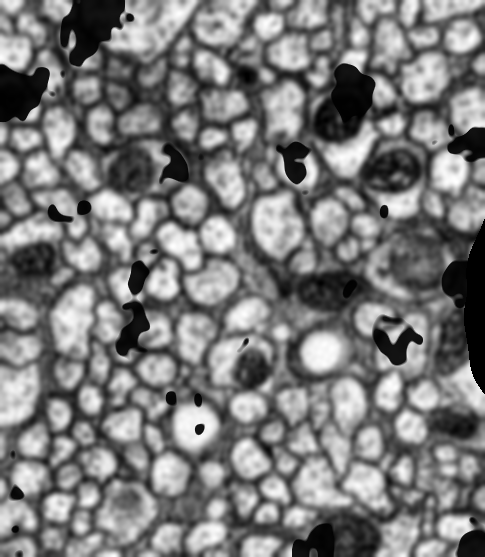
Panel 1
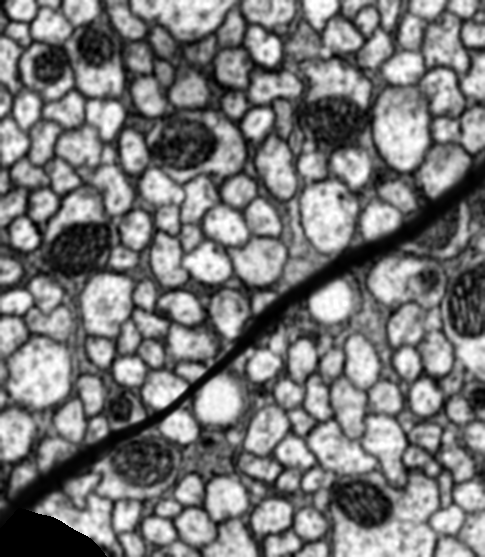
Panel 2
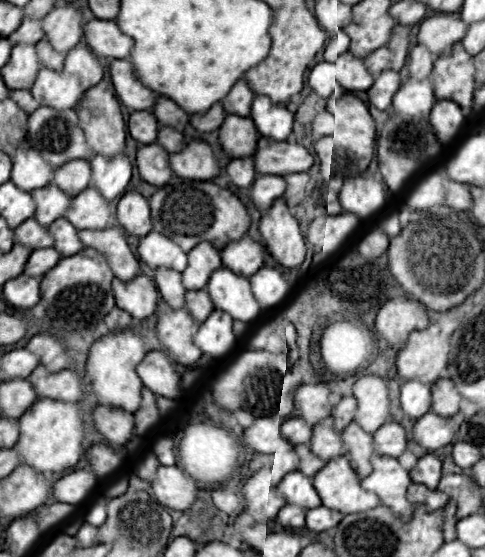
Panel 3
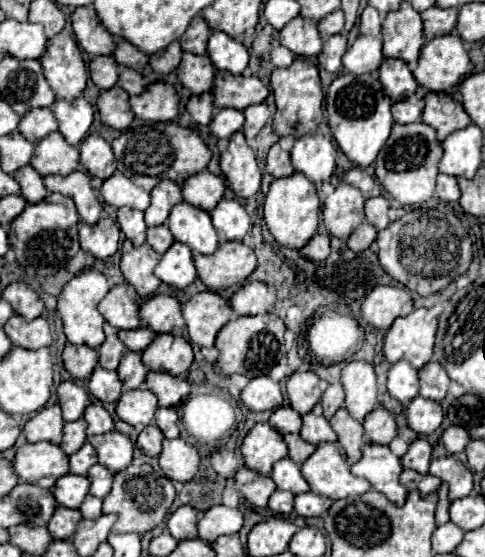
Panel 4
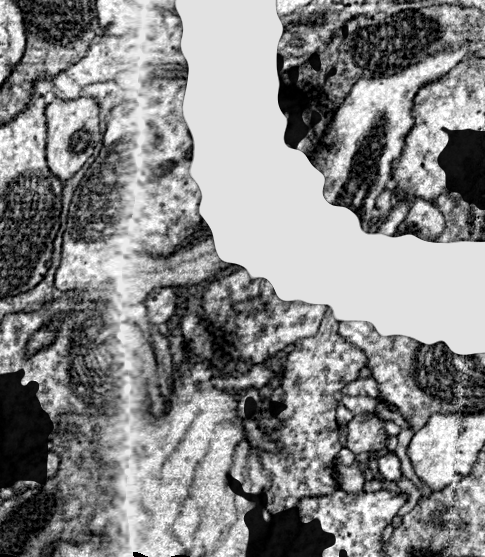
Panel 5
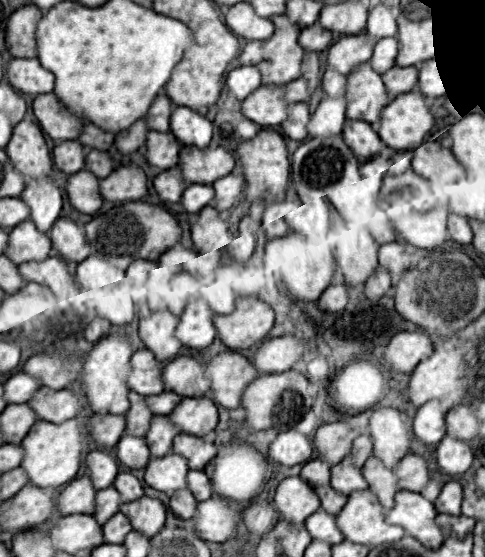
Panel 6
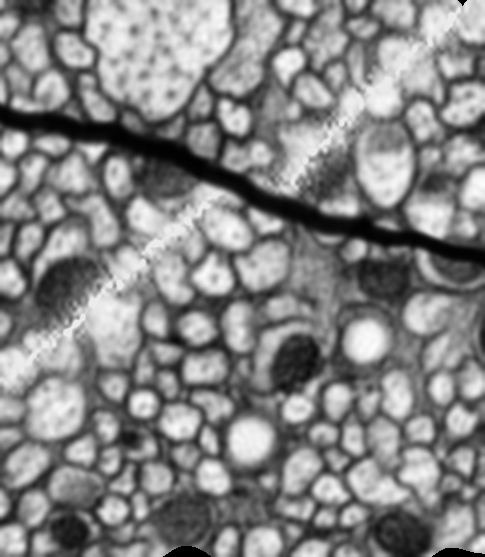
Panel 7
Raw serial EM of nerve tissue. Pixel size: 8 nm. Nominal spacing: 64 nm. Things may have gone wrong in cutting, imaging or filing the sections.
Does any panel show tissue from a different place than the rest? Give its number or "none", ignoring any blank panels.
5

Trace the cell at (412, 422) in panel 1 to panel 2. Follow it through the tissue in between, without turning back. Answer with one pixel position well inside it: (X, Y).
(426, 399)

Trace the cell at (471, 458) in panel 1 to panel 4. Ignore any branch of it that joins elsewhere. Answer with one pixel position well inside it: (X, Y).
(480, 458)

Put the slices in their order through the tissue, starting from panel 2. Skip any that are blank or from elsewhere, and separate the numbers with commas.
2, 7, 3, 4, 6, 1

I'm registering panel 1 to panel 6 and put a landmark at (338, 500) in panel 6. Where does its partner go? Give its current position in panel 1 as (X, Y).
(290, 464)

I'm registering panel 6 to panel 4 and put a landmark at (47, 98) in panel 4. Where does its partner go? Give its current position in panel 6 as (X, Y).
(14, 187)

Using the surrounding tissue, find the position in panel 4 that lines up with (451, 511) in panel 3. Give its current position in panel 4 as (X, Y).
(442, 495)

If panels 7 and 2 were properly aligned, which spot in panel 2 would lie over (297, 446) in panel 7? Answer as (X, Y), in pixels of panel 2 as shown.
(264, 402)

